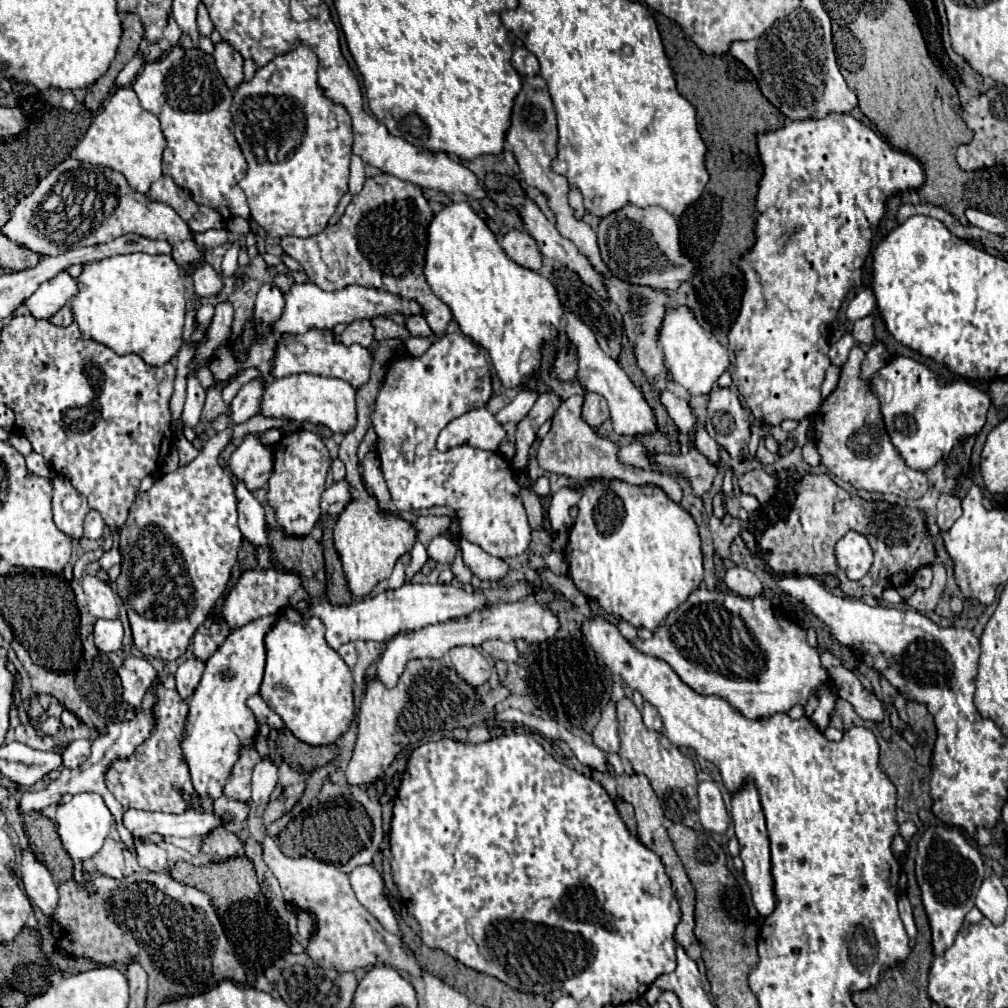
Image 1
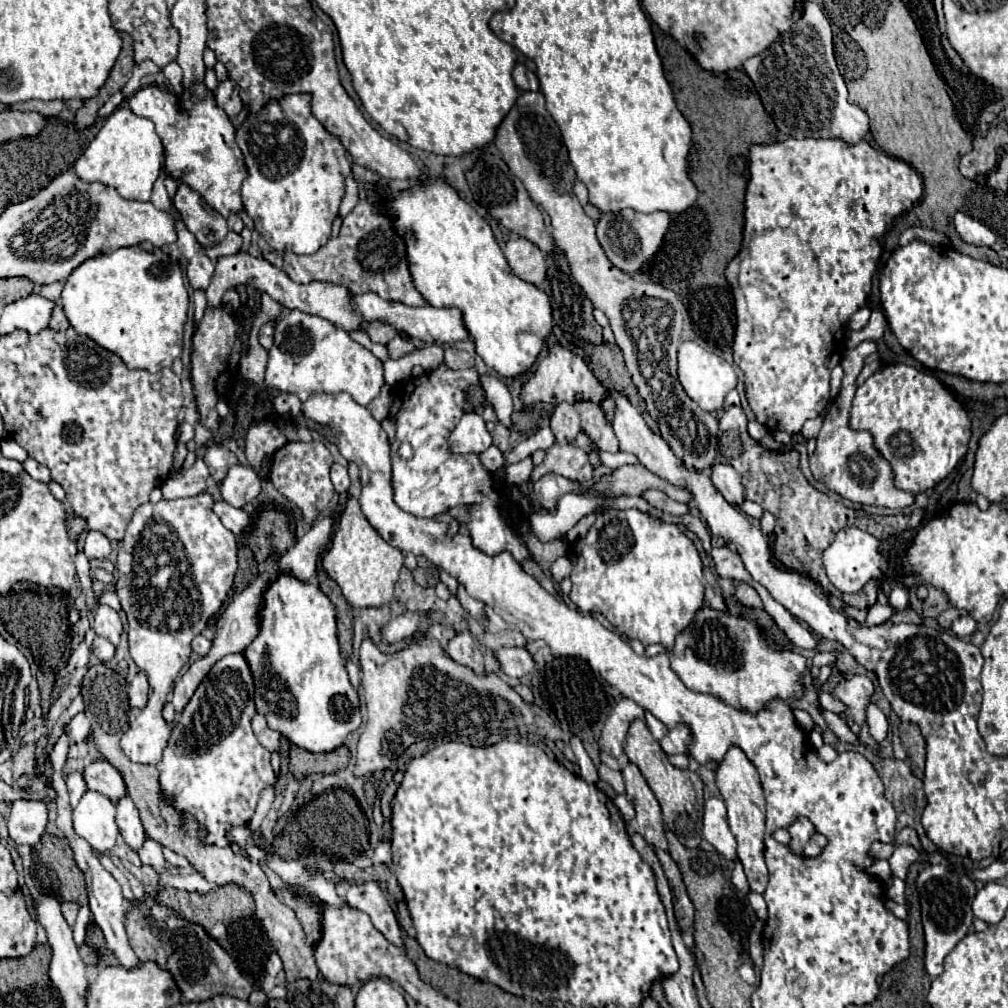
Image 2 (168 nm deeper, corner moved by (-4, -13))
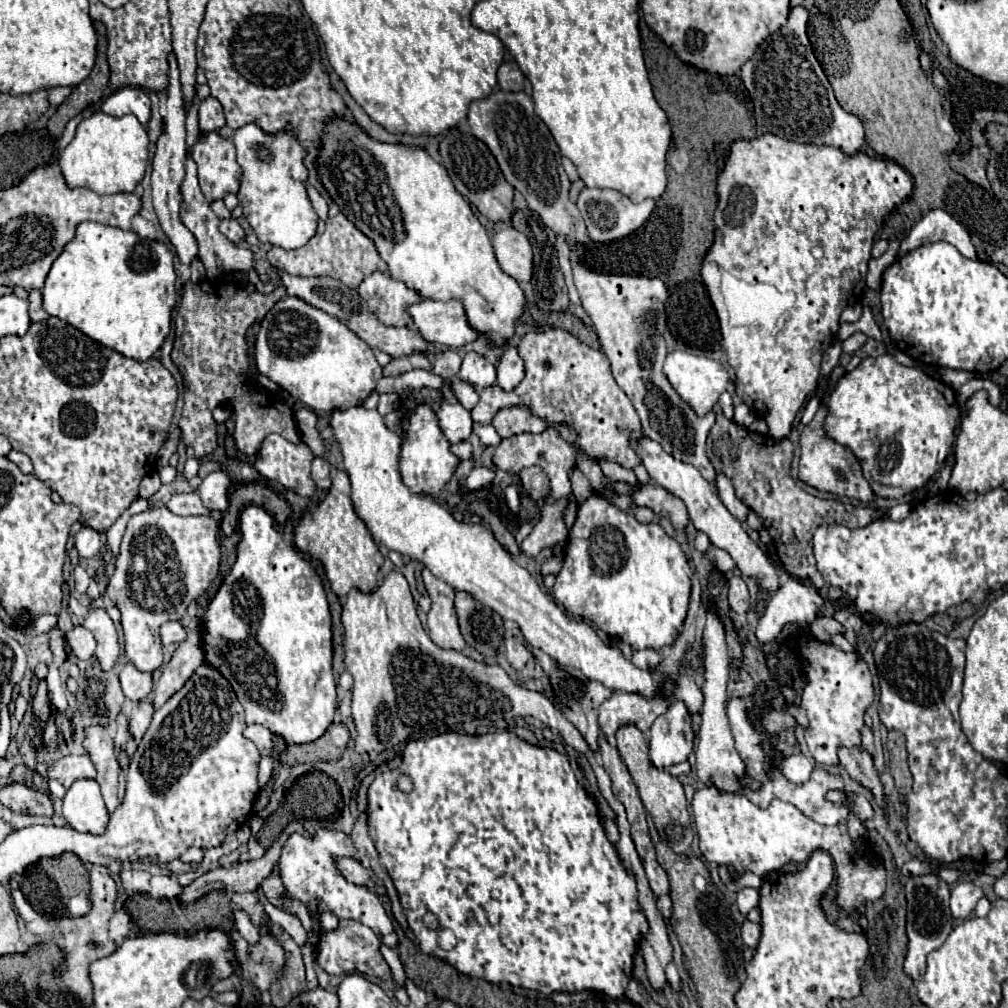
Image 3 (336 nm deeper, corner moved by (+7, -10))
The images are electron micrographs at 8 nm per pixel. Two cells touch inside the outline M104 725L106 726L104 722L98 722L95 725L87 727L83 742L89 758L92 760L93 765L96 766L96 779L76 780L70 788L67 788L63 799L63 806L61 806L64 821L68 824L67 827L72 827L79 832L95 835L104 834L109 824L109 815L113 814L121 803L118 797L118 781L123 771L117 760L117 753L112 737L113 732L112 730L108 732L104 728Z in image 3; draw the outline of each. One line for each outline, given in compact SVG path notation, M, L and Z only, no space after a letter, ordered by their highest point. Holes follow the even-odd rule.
M98 722L87 727L83 746L85 746L93 765L96 766L97 775L95 780L100 785L108 815L111 815L121 803L118 797L118 781L123 771L117 760L112 737L113 732L112 730L108 732L104 725L106 726L104 722Z
M76 780L67 788L61 806L67 827L79 832L102 835L109 824L109 815L96 780Z

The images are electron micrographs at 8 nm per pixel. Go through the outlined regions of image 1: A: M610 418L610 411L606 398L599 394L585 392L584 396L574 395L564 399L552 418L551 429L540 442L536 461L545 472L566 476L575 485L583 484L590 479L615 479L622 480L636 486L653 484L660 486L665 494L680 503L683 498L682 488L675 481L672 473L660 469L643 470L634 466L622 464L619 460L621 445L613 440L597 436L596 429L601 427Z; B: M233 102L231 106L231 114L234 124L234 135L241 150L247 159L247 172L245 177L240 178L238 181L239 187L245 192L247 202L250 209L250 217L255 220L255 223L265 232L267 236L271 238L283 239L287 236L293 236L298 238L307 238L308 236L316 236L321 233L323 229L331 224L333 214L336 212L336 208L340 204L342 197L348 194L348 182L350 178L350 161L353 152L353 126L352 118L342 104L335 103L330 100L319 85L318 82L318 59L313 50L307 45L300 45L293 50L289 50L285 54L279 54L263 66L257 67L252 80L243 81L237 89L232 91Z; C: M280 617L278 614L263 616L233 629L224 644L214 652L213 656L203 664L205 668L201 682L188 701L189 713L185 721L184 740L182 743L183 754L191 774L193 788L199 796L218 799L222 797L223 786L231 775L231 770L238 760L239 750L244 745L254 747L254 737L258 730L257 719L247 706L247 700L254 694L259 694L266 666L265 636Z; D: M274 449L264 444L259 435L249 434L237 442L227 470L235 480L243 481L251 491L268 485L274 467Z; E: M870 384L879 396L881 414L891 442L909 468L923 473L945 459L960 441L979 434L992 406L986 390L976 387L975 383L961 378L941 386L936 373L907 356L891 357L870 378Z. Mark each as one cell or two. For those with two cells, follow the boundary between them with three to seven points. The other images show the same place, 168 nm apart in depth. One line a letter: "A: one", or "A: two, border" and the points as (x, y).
A: two, border (584, 396), (580, 415), (595, 429)
B: one
C: one
D: one
E: one

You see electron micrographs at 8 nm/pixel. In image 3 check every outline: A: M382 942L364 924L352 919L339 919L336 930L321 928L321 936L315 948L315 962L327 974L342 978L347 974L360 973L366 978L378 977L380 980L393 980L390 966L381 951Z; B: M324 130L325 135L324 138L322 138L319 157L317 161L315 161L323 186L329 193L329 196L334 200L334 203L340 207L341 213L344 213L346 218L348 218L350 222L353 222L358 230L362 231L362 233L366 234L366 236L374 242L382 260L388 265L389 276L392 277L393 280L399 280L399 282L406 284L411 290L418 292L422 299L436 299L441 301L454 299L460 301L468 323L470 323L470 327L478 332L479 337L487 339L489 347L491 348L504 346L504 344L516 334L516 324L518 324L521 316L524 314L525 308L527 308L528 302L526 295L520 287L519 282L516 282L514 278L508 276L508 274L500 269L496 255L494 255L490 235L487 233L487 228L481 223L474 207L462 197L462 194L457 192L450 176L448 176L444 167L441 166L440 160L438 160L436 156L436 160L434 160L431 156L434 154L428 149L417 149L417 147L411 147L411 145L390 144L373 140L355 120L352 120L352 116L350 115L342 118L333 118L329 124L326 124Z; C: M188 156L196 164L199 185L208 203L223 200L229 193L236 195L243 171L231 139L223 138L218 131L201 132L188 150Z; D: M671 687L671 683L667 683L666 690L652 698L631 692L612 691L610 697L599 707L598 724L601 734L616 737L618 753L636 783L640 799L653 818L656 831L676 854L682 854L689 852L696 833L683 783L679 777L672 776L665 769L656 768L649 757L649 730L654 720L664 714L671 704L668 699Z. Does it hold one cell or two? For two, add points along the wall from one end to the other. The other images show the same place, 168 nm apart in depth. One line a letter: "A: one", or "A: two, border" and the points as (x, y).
A: one
B: one
C: one
D: two, border (615, 735), (614, 733), (622, 725), (632, 723), (647, 736)

